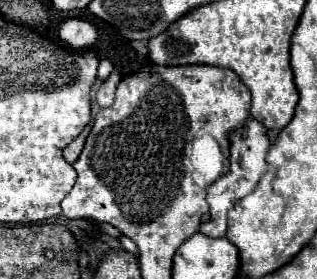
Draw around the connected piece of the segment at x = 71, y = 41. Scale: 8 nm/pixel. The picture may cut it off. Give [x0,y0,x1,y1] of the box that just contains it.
[59,19,97,49]

